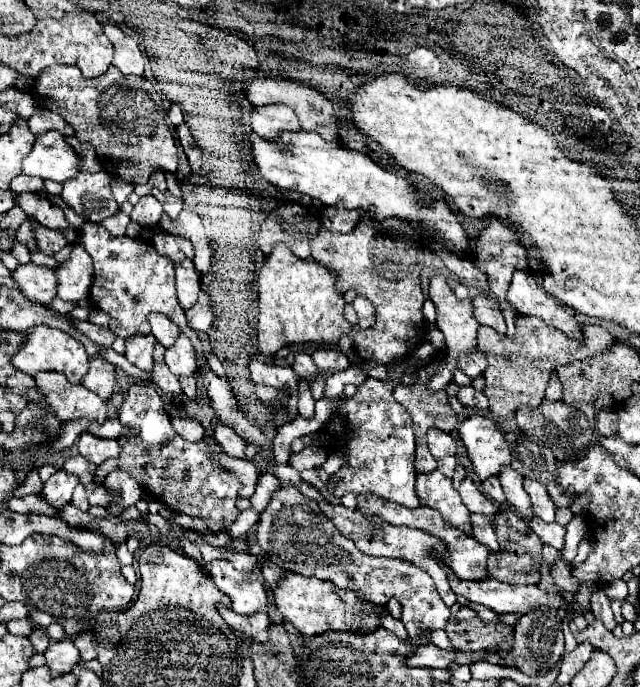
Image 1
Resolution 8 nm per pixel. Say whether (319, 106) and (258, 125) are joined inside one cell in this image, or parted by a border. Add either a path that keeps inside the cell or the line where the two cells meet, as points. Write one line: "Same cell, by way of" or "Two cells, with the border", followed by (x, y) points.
Two cells, with the border (254, 106), (260, 106), (260, 104), (273, 103), (287, 104), (295, 112), (295, 115), (299, 120), (301, 129)

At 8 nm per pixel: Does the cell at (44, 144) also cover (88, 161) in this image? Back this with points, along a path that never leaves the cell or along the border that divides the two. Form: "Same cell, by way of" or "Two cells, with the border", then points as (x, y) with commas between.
Two cells, with the border (64, 136), (64, 140), (68, 143), (68, 146), (72, 147), (72, 150), (75, 151), (76, 156), (80, 157), (78, 164), (78, 172)

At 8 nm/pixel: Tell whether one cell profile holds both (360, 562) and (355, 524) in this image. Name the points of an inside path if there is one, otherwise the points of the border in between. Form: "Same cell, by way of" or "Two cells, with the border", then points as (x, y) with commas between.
Two cells, with the border (308, 497), (317, 502), (323, 515), (331, 519), (339, 533), (343, 537), (351, 539), (363, 553), (375, 557), (407, 560), (415, 565)

